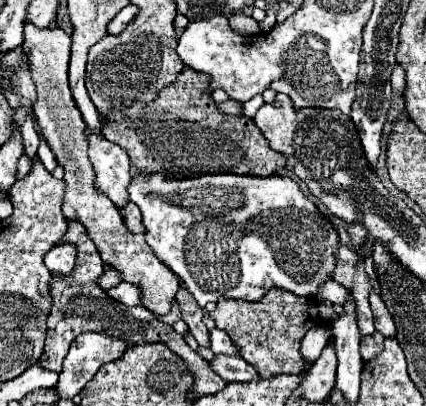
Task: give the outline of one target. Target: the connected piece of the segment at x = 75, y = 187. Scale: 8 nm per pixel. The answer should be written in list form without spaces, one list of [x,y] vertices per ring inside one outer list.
[[[25,22],[25,42],[23,50],[29,60],[29,72],[37,88],[37,100],[33,104],[33,112],[37,116],[39,132],[45,142],[53,150],[57,162],[65,168],[65,198],[63,198],[63,214],[67,220],[77,218],[87,228],[87,234],[93,238],[97,250],[101,252],[103,264],[119,270],[123,280],[141,286],[143,290],[143,306],[153,314],[163,316],[169,314],[175,294],[181,288],[181,280],[155,256],[151,246],[145,240],[145,234],[133,234],[127,230],[119,210],[93,190],[93,170],[89,168],[87,158],[87,136],[85,124],[81,122],[81,114],[77,114],[77,106],[73,102],[69,82],[67,82],[67,64],[69,64],[69,46],[71,36],[61,26],[37,28],[31,22]]]

